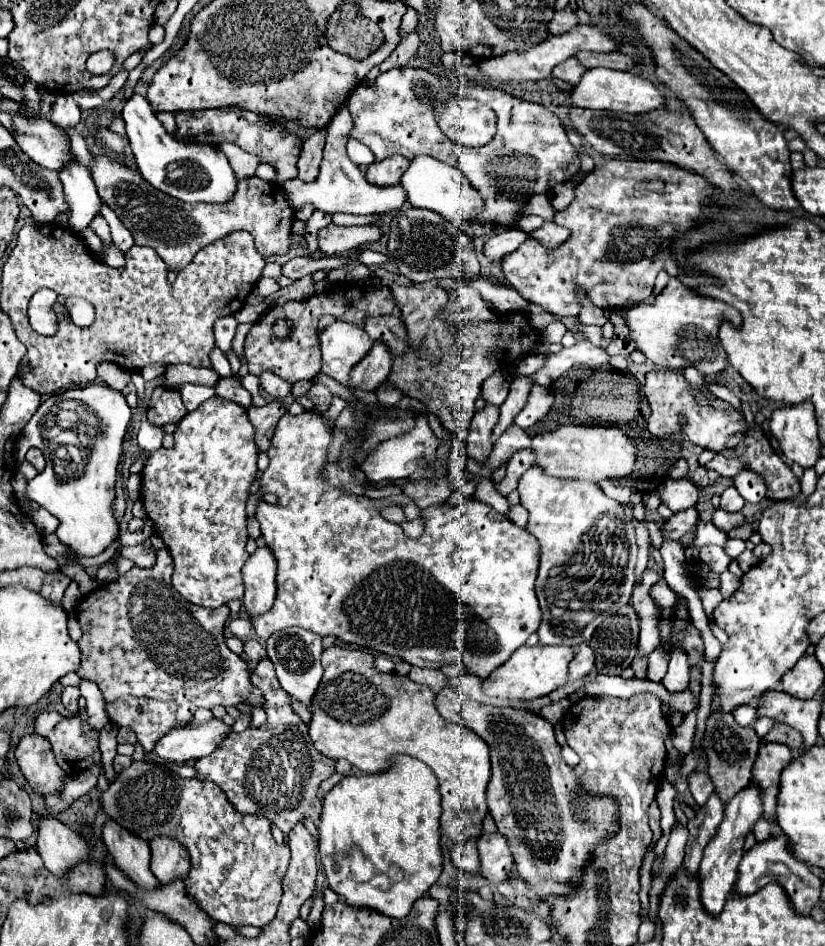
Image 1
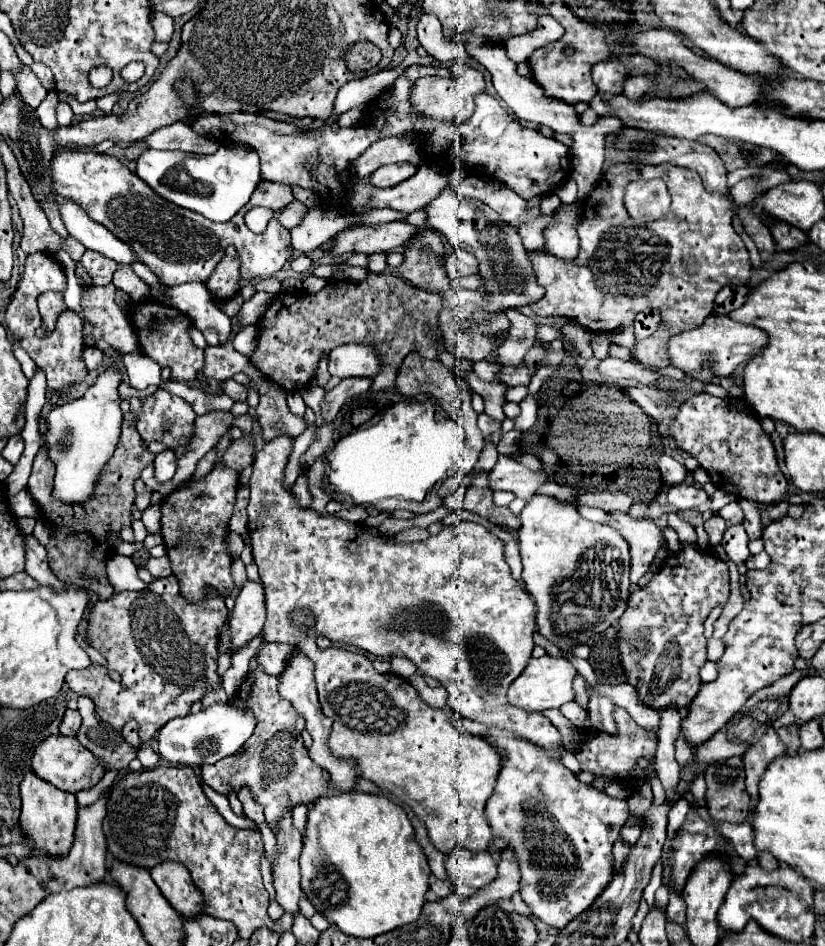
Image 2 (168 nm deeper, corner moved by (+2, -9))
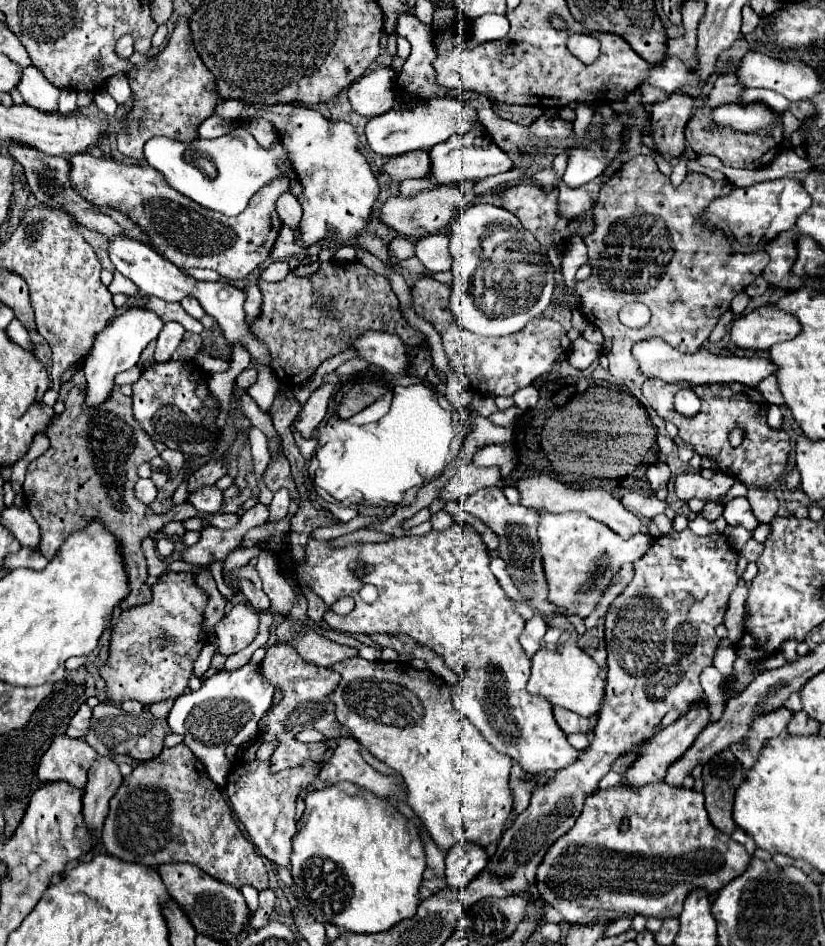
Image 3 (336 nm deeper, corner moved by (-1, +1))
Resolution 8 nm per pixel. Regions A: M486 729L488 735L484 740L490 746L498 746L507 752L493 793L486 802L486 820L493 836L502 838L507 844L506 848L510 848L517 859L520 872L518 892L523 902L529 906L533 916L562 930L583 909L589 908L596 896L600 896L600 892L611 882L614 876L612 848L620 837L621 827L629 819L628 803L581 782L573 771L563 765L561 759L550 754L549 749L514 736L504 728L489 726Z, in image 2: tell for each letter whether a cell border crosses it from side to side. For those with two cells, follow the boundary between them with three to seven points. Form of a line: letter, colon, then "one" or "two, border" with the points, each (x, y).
A: one

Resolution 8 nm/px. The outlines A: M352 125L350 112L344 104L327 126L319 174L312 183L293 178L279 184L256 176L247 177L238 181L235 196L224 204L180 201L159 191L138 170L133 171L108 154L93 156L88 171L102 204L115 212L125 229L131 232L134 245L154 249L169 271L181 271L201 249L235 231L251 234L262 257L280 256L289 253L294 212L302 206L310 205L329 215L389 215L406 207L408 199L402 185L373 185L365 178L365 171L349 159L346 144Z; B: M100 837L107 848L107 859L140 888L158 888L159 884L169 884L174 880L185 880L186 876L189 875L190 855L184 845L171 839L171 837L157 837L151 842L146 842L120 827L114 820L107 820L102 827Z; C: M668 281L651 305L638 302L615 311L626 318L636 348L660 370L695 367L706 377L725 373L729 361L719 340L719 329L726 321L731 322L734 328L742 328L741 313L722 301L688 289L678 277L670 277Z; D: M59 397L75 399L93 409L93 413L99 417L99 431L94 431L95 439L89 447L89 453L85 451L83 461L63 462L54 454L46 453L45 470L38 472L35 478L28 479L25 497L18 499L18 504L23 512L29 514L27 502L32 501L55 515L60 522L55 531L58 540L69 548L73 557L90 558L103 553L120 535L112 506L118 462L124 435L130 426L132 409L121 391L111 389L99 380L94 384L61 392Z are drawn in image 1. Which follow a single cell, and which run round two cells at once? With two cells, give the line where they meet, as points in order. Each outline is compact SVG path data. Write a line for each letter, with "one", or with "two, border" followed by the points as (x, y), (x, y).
A: two, border (280, 184), (286, 201), (295, 210)
B: two, border (150, 842), (149, 867), (159, 883)
C: one
D: one

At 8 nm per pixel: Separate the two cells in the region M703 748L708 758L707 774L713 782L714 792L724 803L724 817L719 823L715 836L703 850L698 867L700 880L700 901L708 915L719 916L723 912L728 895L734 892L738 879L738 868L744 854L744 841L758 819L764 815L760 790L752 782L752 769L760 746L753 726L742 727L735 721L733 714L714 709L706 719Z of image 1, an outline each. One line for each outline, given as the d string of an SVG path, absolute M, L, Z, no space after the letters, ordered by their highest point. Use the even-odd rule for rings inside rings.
M714 709L706 720L702 744L708 758L707 774L713 782L714 792L726 804L739 791L753 784L752 769L761 740L753 726L742 727L735 721L732 713L725 714Z
M752 784L739 791L730 801L724 804L724 817L719 823L715 836L703 850L702 859L698 867L700 880L700 901L708 915L719 916L723 912L728 895L734 892L734 885L738 879L738 868L744 854L744 841L752 831L758 819L764 815L760 790L757 784Z

